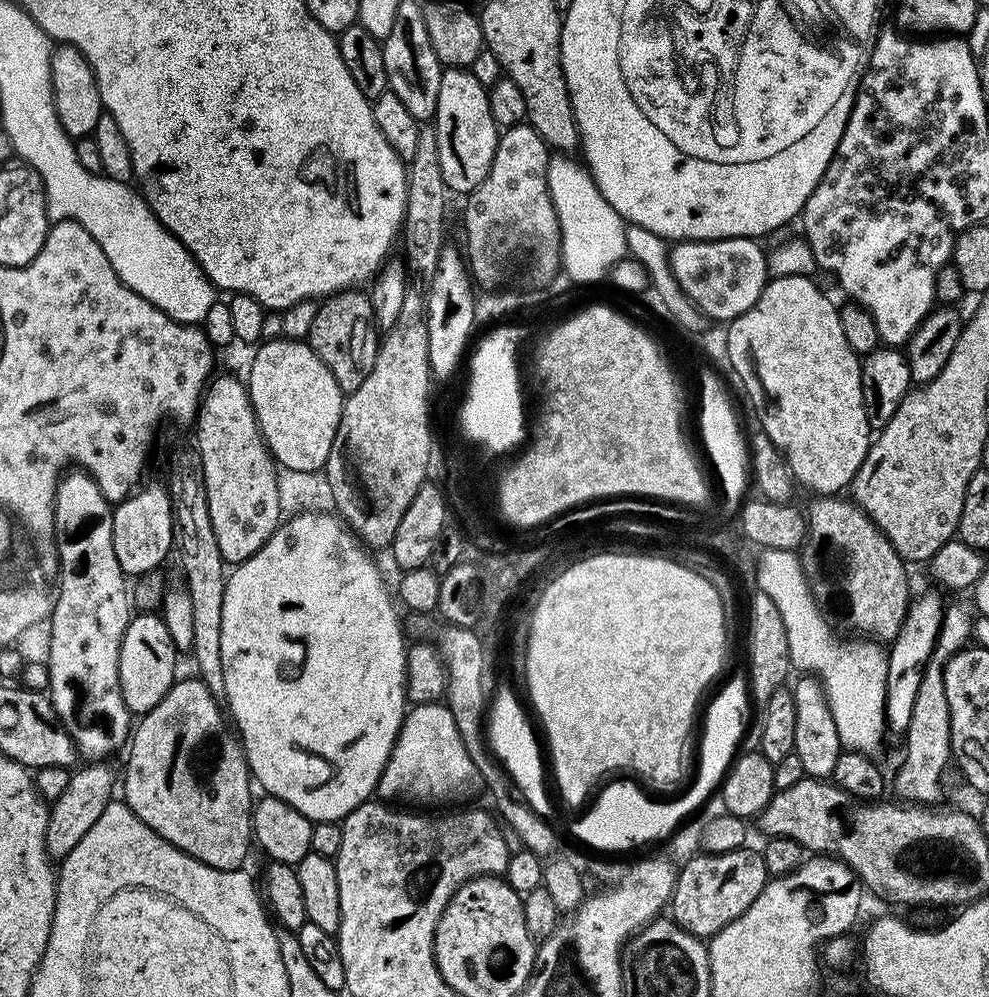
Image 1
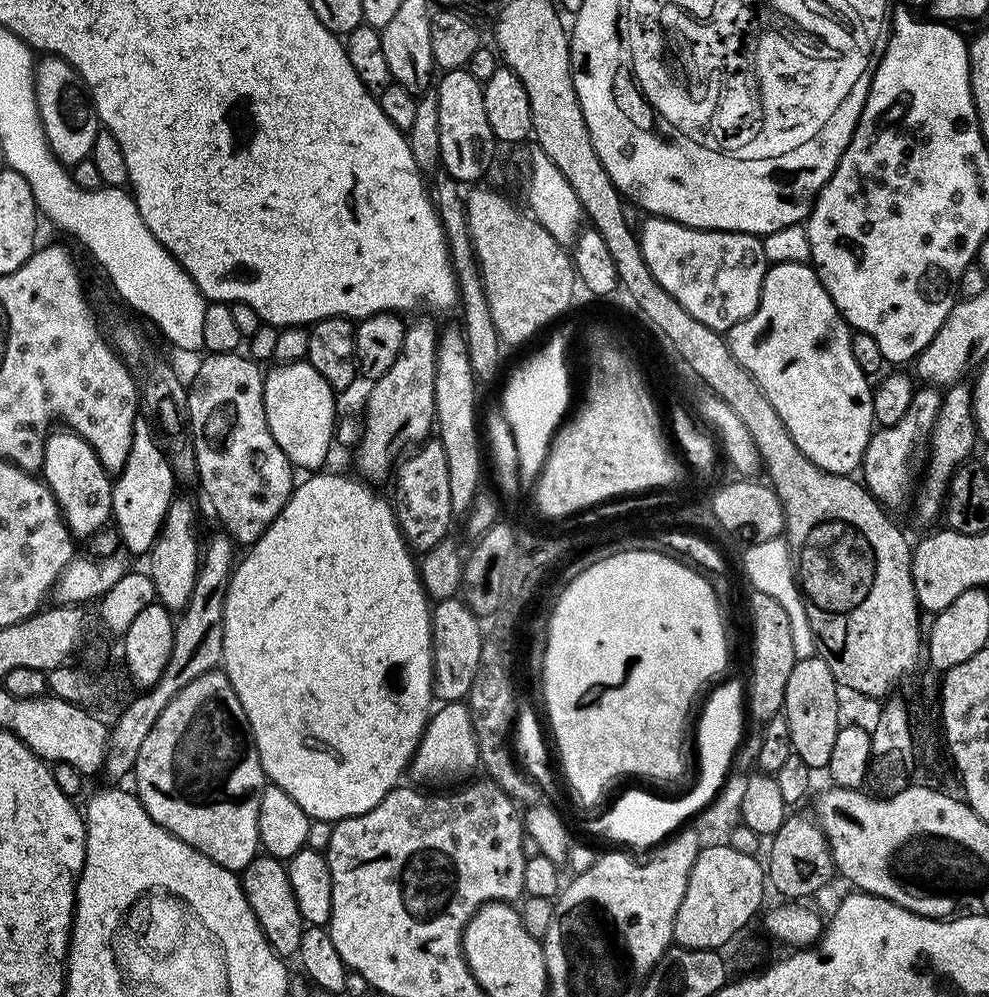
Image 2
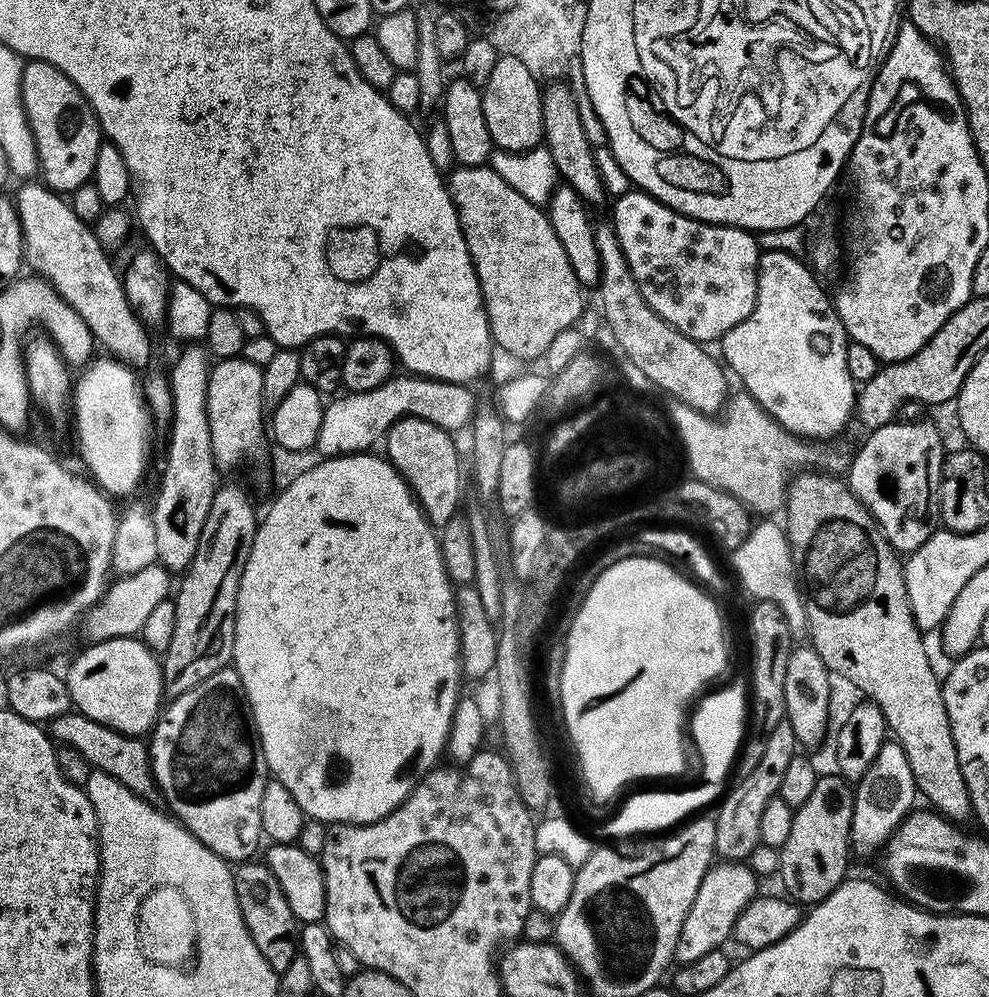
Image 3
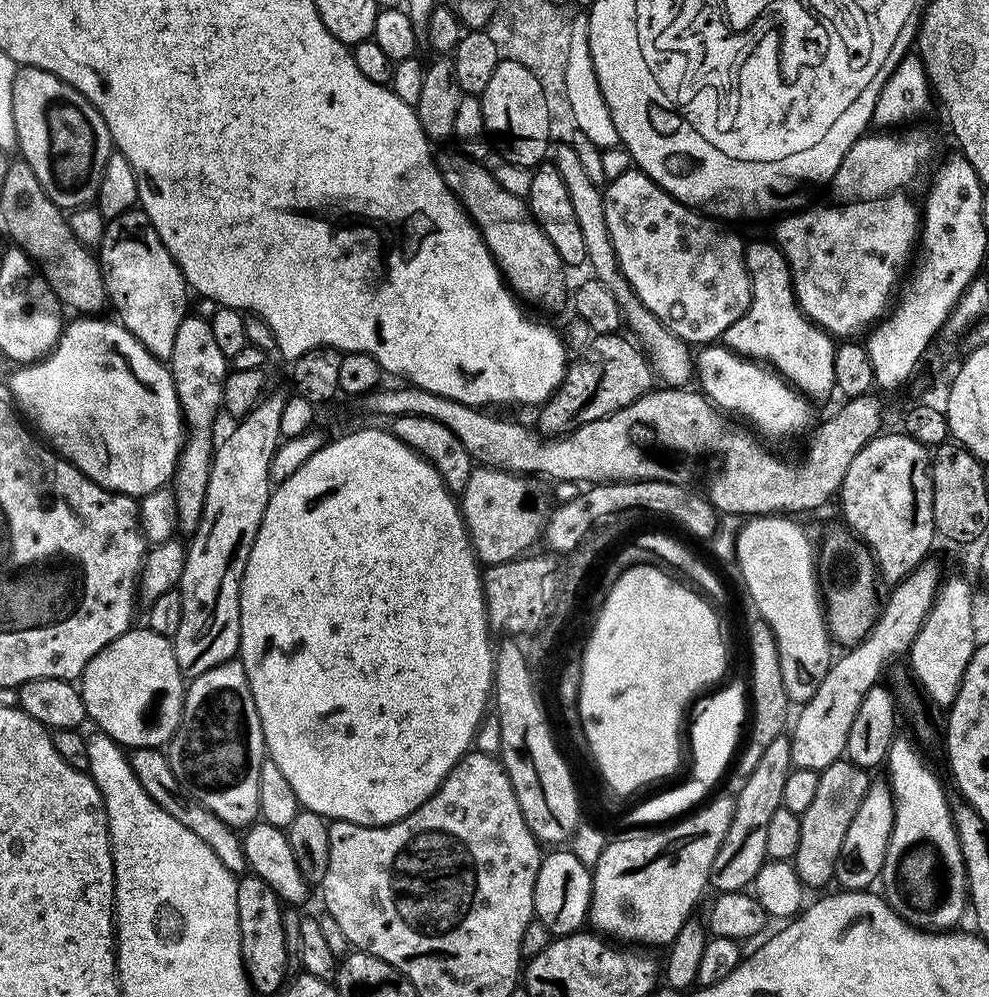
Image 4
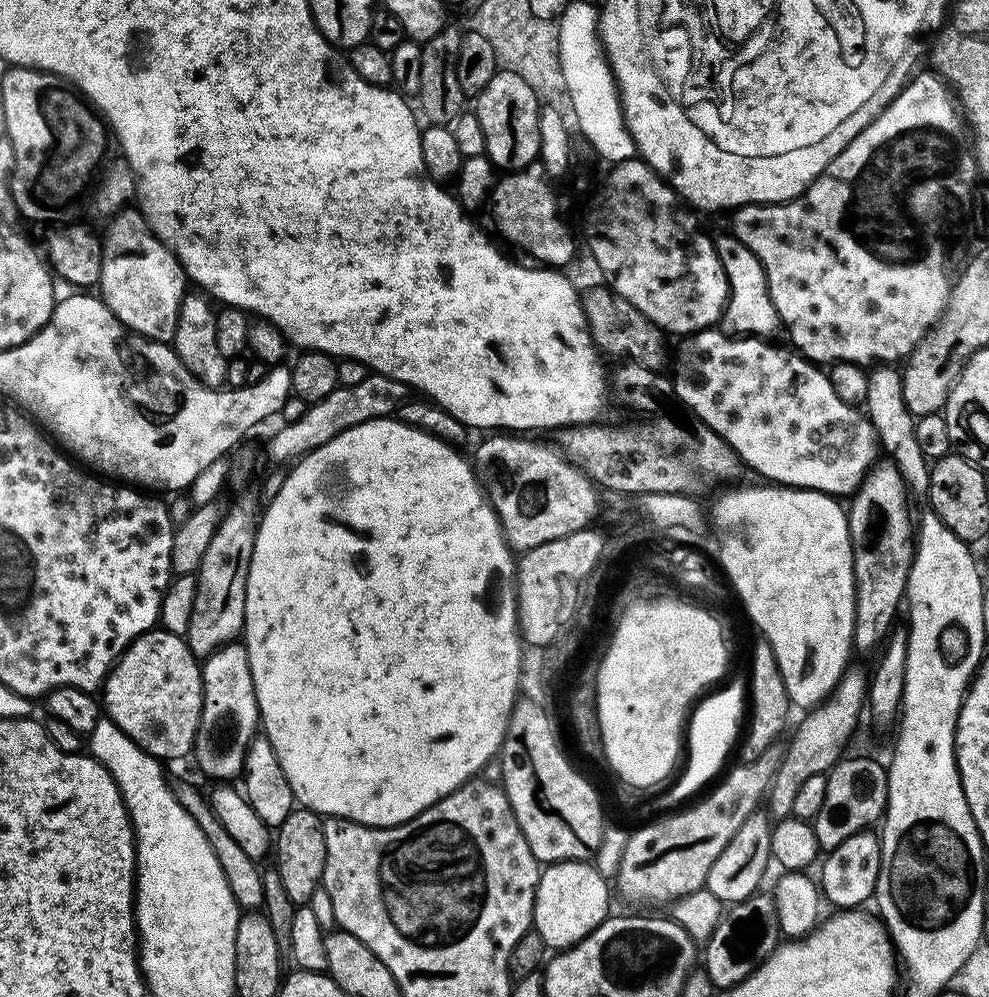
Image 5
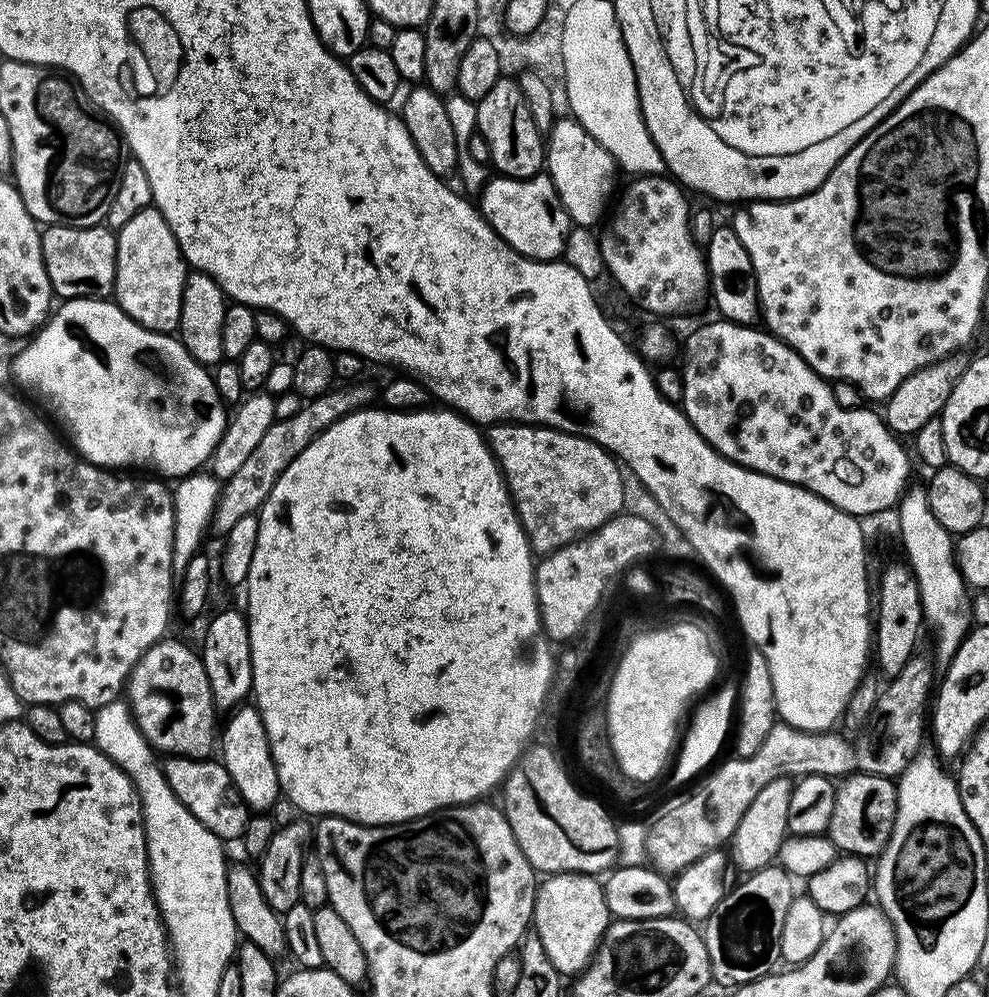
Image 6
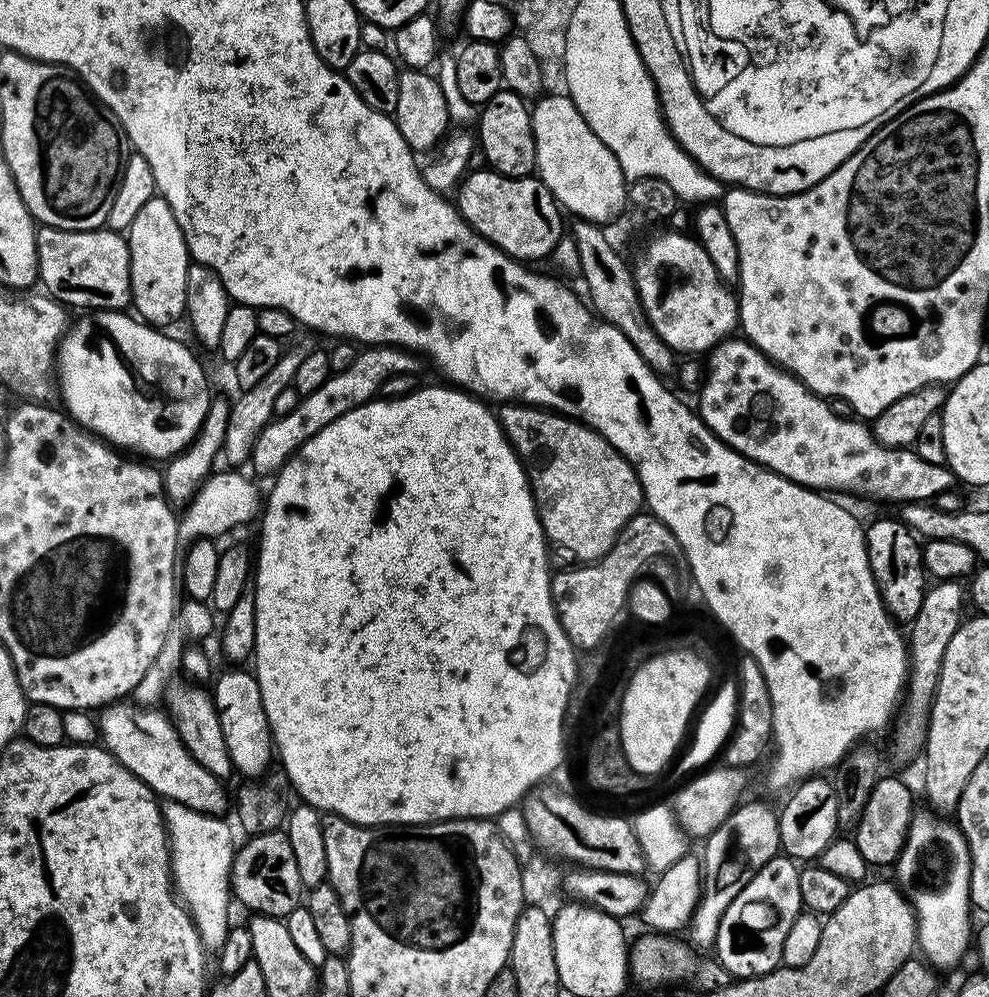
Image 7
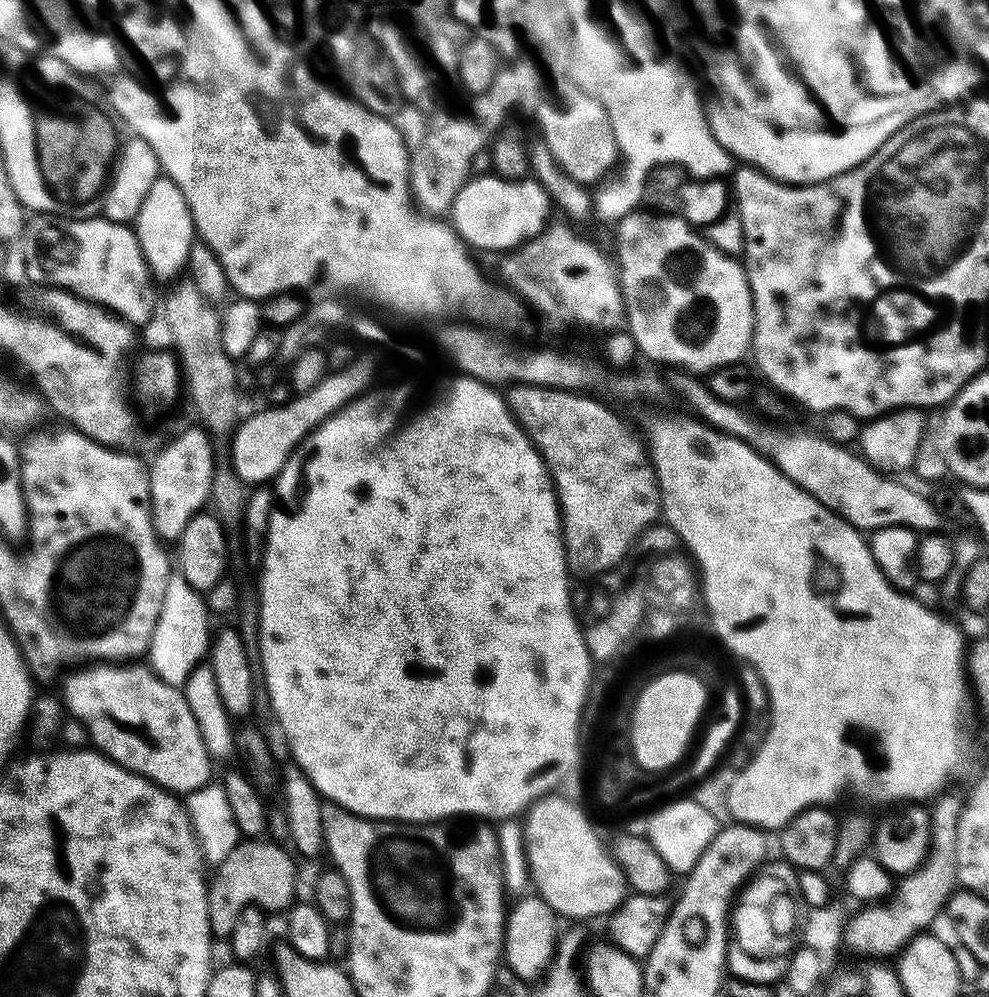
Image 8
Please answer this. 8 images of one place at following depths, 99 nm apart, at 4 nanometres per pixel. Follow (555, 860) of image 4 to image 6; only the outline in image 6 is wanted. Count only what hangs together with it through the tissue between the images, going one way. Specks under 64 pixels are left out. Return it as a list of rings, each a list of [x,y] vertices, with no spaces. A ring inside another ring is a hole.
[[[581,872],[549,875],[536,889],[536,909],[532,911],[532,918],[534,934],[546,950],[546,958],[550,958],[562,974],[579,974],[592,961],[610,923],[603,883],[595,875]]]

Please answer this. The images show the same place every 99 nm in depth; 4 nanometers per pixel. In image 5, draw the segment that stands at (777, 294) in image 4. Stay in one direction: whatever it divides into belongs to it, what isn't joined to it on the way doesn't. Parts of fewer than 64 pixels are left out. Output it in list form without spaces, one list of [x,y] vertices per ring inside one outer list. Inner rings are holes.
[[[731,234],[719,237],[716,240],[716,249],[728,274],[728,305],[724,308],[722,317],[723,331],[739,337],[751,335],[757,338],[771,337],[773,335],[771,332],[776,327],[779,329],[782,323],[768,293],[768,278],[762,262],[737,236]]]

